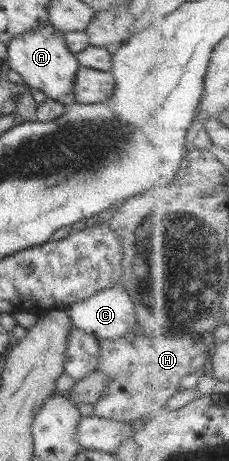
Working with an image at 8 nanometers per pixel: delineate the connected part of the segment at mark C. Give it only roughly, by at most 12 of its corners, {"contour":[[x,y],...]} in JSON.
{"contour":[[117,283],[65,309],[99,339],[136,328],[131,297]]}

